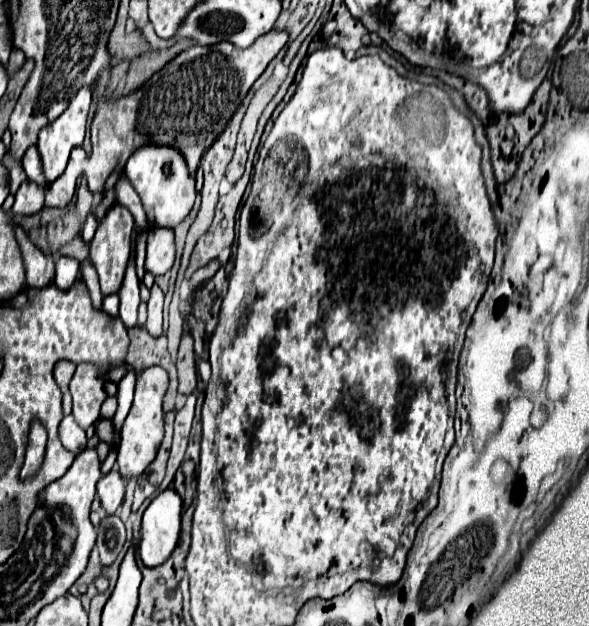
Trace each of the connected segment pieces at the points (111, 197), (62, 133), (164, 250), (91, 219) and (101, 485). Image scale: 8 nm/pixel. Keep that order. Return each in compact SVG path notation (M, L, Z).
M110 188L104 192L104 198L102 202L96 207L96 214L102 218L104 216L104 212L108 212L108 210L115 204L115 193L114 188Z
M86 86L72 98L66 112L40 132L36 146L42 158L46 182L56 180L64 172L70 150L82 144L88 108L90 108L90 88Z
M172 229L150 230L147 238L146 270L154 276L164 274L172 268L176 256L175 237Z
M90 212L88 218L86 218L86 222L84 222L84 226L82 226L82 238L84 238L86 242L92 240L94 232L96 232L96 226L98 226L98 220L96 220L96 216L92 216L92 212Z
M116 468L98 480L98 496L100 496L102 506L106 508L108 514L114 514L118 510L118 506L122 504L124 478L120 476L120 472L116 472Z

